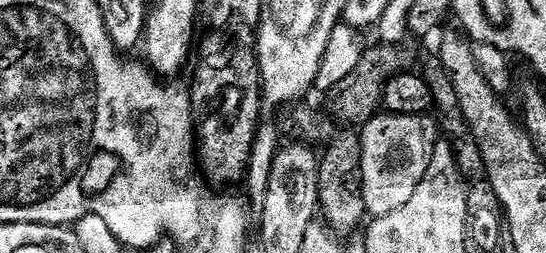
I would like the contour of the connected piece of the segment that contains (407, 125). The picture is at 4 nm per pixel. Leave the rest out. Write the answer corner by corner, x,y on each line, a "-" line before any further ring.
380,113
369,120
359,132
361,141
360,182
363,183
365,209
372,217
393,215
410,197
426,177
430,142
425,120
419,115
393,115

